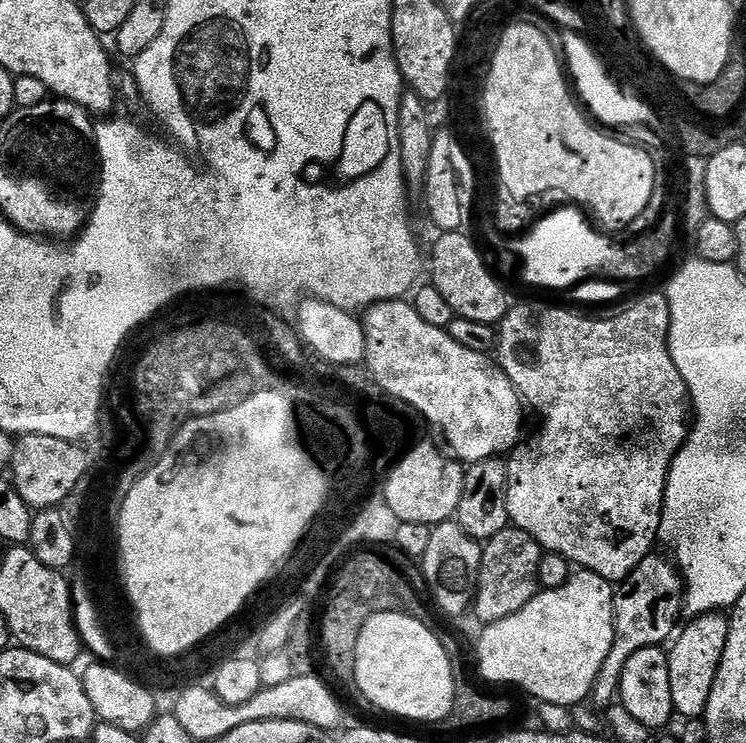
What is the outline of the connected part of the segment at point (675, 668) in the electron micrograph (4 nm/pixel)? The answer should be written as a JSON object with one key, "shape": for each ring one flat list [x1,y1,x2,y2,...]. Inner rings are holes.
{"shape":[[720,612,697,616,689,619,687,621,689,624,685,623,675,639,671,641,668,652,670,696,674,698,677,717,684,720,698,720,703,717,706,706,710,702,710,690,714,690,714,678,720,669,722,654,726,650,728,621,729,617]]}

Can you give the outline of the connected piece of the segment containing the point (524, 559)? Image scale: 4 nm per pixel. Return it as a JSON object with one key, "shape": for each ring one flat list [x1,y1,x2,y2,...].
{"shape":[[515,526,502,529,494,538,483,541,482,566,476,587,474,613,481,620,481,625,497,624,502,618,510,618,510,614,518,614,526,602,535,598,541,591,538,582,538,562,542,555,540,543,526,530]]}

